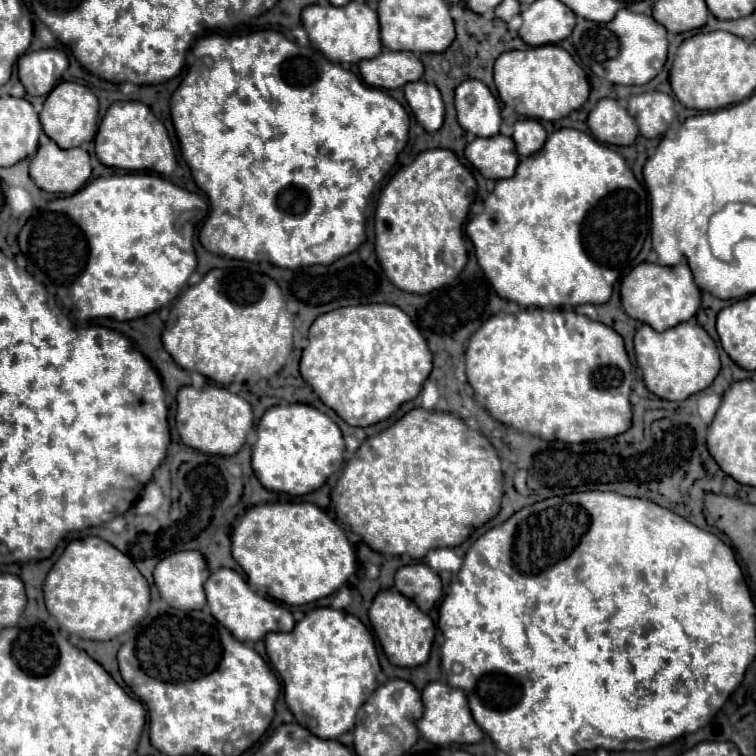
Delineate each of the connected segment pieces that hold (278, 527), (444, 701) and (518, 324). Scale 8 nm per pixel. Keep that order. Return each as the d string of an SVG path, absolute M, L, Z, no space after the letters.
M273 502L248 508L232 532L232 556L258 594L288 606L334 594L357 571L356 551L346 532L310 502Z
M430 682L422 690L422 704L424 704L424 714L416 722L420 734L432 742L432 744L474 744L480 742L482 730L480 726L472 720L472 712L468 708L468 700L460 688L452 688L442 682Z
M528 307L516 314L496 314L488 318L468 340L466 378L474 390L474 400L480 402L492 418L544 440L604 440L626 432L632 424L632 406L628 400L632 366L622 336L610 326L594 322L574 310Z

